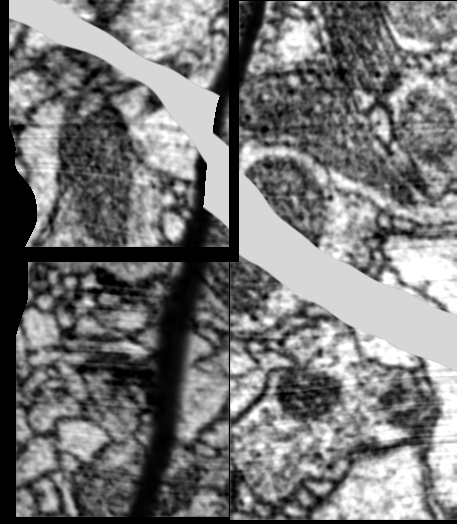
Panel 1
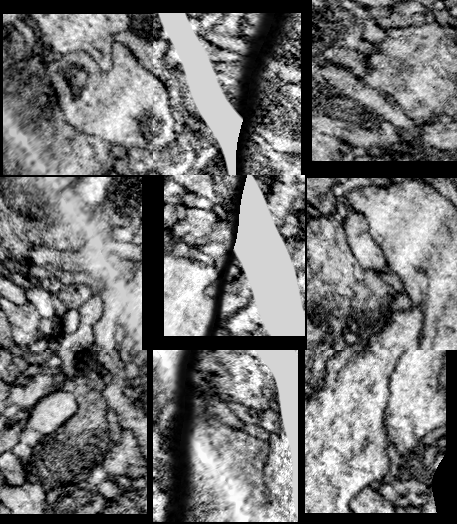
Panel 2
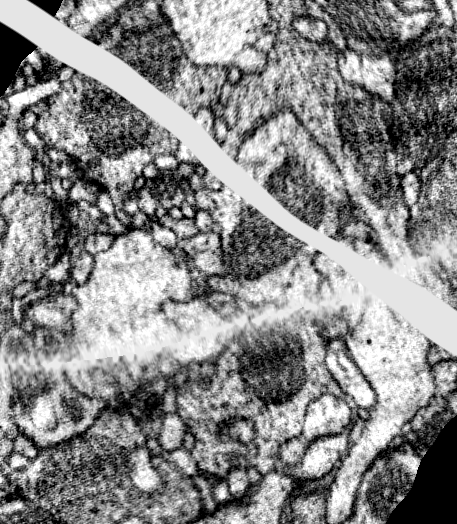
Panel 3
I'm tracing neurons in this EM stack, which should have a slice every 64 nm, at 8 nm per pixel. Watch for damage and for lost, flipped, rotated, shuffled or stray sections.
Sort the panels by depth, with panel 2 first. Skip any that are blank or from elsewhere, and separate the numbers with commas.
2, 1, 3

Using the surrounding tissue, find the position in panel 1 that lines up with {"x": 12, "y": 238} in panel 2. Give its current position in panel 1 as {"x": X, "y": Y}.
{"x": 71, "y": 236}

